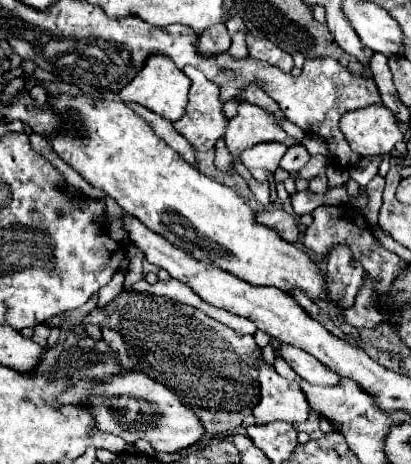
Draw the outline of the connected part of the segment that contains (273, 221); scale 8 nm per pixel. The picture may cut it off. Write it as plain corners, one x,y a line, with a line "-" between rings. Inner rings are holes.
283,208
259,212
259,214
257,214
257,220
259,220
261,224
267,224
267,226
275,228
277,232
281,232
281,236
283,236
287,242
297,242
297,238
301,236
299,226
297,226
297,218
295,218
293,214
289,214
287,210
283,210

